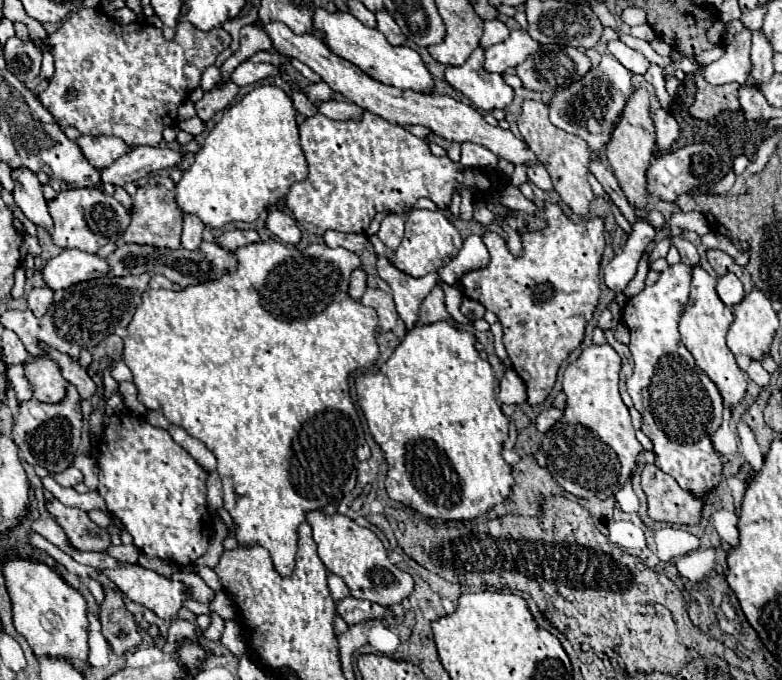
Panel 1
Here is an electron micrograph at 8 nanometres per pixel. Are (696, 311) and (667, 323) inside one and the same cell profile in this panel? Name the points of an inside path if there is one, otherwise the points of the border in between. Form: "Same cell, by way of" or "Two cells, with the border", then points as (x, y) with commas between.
Two cells, with the border (693, 267), (689, 301), (683, 315), (680, 317), (678, 329), (680, 341), (693, 355), (697, 368), (701, 369)

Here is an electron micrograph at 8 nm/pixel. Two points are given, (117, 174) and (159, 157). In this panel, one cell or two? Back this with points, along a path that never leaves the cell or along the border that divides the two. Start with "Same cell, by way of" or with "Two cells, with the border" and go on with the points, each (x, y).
Same cell, by way of (138, 164)

